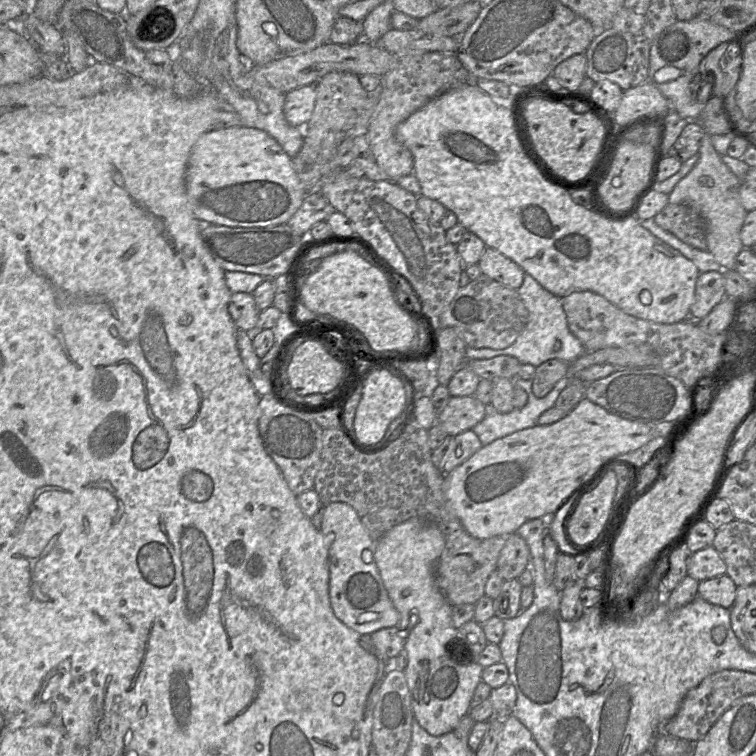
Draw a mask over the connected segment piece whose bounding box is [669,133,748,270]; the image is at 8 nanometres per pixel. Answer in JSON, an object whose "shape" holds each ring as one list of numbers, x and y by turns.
{"shape":[[704,133,700,142,699,160,694,168,669,194,670,204,688,205,696,209,706,222,707,251,721,265,722,270,735,270,736,258,744,248,741,241,747,211,740,201,741,180,722,161,711,143,711,136]]}

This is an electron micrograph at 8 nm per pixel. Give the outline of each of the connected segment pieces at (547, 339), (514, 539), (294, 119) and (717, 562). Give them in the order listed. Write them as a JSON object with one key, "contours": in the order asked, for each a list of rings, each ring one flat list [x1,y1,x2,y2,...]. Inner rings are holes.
{"contours":[[[525,273,524,281,517,289,519,299,526,305,529,311,529,322,524,326,523,331,515,342,505,349,491,348,466,348,466,358,490,359,500,355,515,357,521,364,530,364,538,367,550,359,558,359,573,363,576,359,586,353,582,343,571,333,567,323,566,313,563,308,562,298,543,288,531,275],[556,341,562,343,559,351,554,351]],[[517,533,506,537,506,543,500,552,497,572,505,580,517,579,529,567,529,547]],[[315,84,286,93,283,113,287,122,293,127,304,128,311,118,315,101]],[[713,546,690,554,687,560,688,575,699,582,726,574,726,570,725,561]]]}

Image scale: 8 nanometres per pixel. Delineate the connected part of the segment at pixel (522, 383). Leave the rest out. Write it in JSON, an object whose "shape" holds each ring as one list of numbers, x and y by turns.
{"shape":[[572,375,563,377,545,397,538,398,533,393,532,380,514,378,514,388,521,388,528,394,526,405,522,408,515,408,508,413,500,413,489,408,488,414,472,430,480,439,482,446,486,446,516,431,538,425,540,415,546,410,555,407,559,394,572,379]]}

